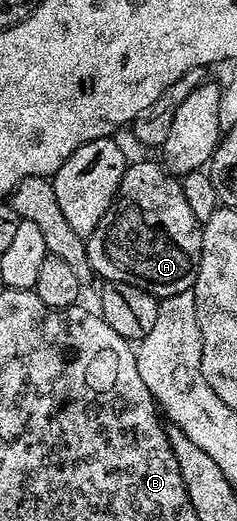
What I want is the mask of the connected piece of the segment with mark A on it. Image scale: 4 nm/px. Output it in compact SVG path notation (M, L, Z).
M132 161L128 165L110 208L85 241L92 271L100 274L103 282L133 284L162 300L194 287L203 227L185 201L182 181L156 162Z

